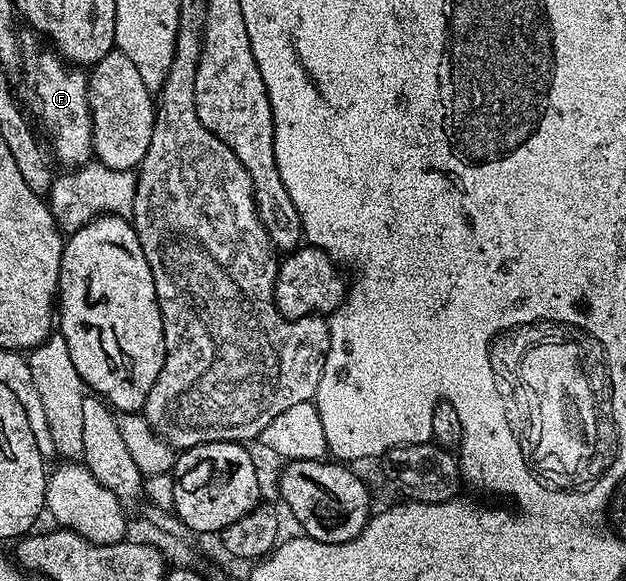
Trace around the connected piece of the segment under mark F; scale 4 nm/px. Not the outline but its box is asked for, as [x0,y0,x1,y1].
[22,37,94,168]

